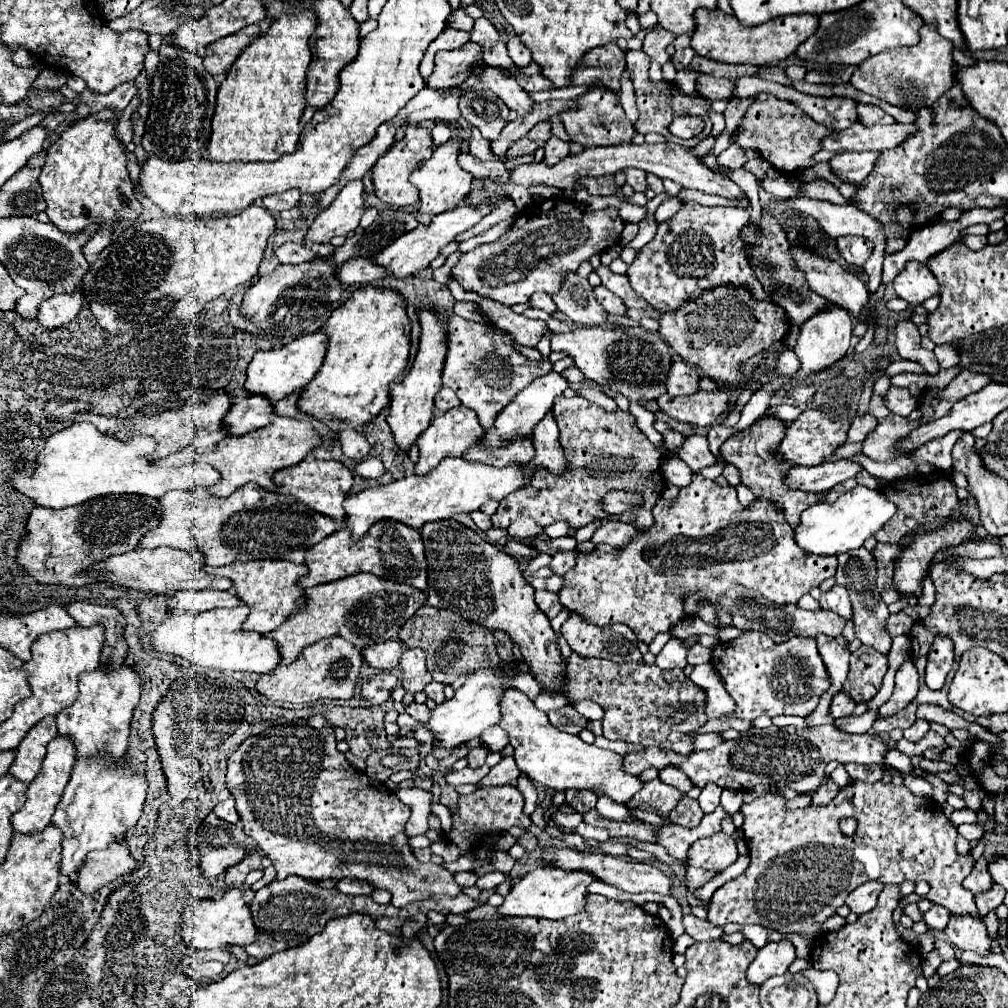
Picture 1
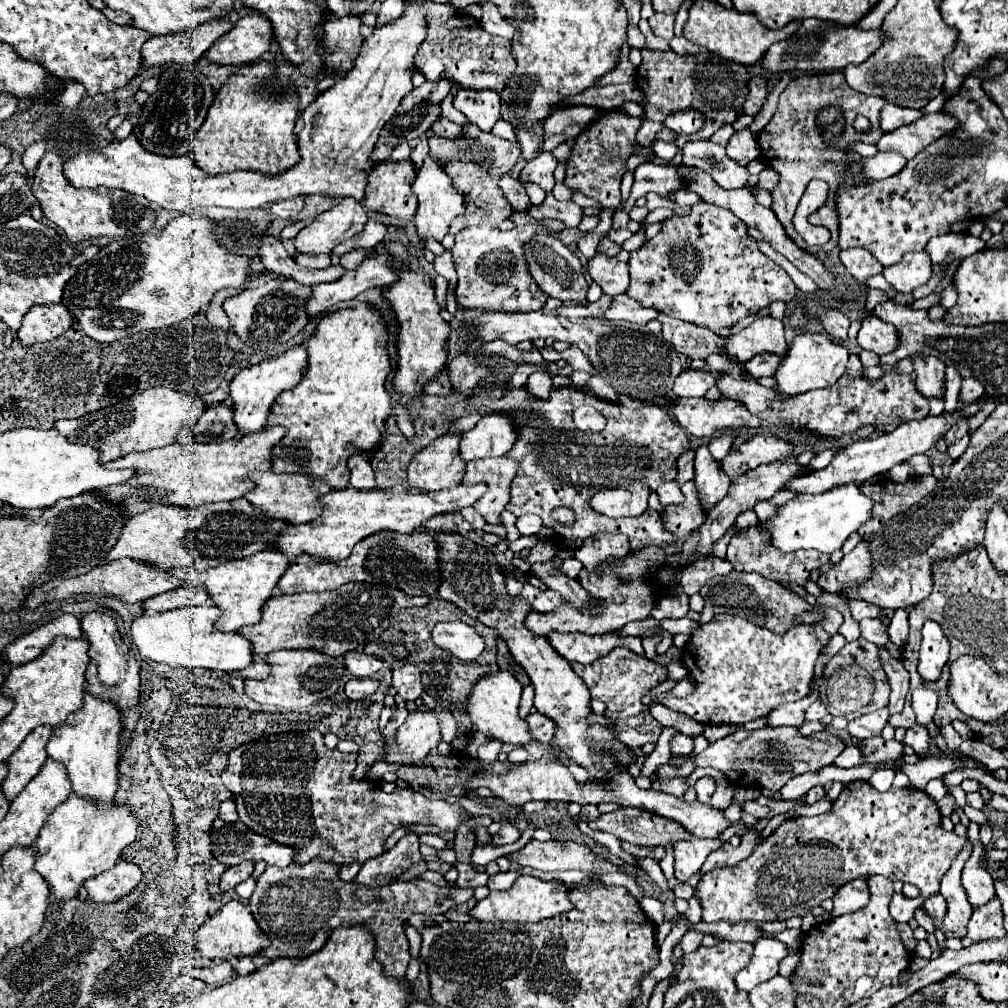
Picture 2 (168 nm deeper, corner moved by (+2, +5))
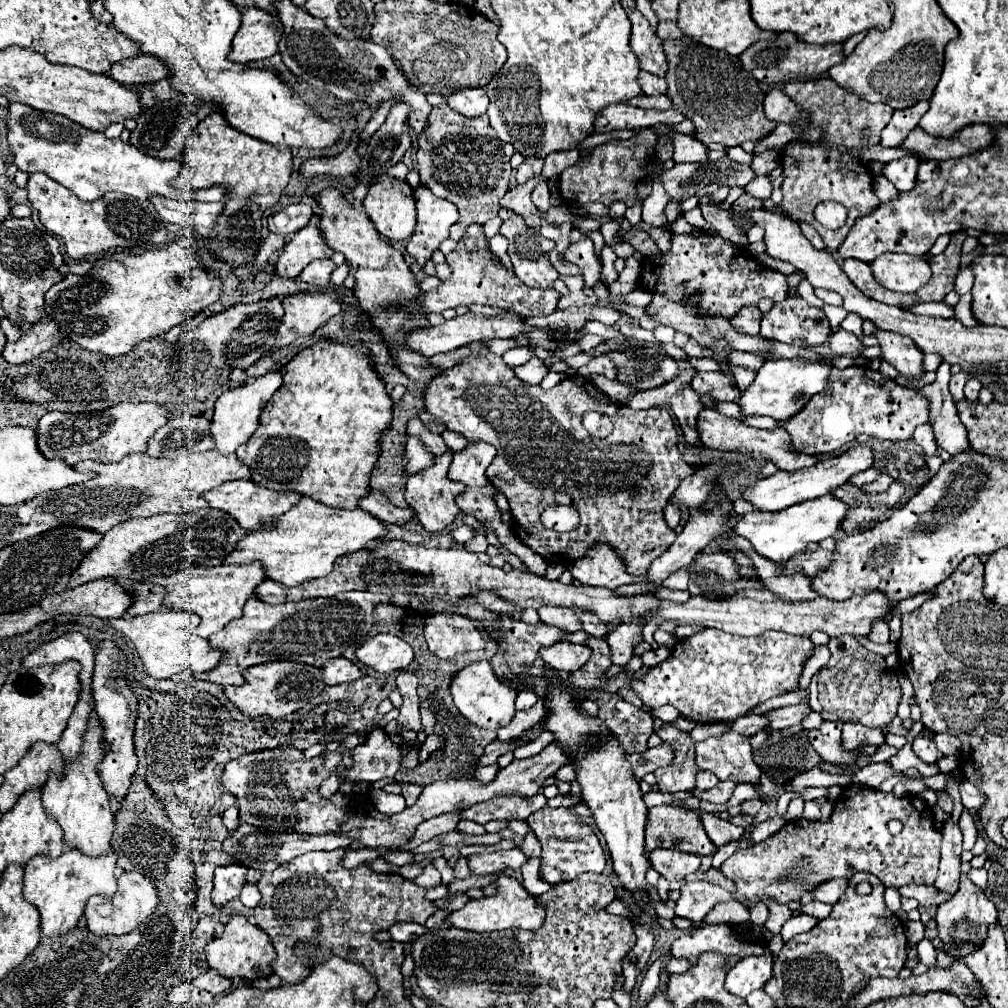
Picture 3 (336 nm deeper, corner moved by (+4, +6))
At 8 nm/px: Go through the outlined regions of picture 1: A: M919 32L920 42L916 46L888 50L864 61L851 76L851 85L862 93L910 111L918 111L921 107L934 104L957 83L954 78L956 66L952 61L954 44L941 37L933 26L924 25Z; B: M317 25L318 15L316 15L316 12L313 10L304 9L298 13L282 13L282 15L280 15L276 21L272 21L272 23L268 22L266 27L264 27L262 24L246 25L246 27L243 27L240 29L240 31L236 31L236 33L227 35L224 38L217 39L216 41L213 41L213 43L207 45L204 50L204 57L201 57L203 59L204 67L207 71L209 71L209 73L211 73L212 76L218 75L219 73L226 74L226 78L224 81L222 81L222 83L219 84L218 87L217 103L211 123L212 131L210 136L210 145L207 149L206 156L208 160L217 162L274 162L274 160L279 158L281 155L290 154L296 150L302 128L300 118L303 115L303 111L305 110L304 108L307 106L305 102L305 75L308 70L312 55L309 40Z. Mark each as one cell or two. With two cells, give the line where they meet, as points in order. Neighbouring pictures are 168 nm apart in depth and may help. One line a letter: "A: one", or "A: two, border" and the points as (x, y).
A: one
B: two, border (264, 27), (236, 56), (226, 73)

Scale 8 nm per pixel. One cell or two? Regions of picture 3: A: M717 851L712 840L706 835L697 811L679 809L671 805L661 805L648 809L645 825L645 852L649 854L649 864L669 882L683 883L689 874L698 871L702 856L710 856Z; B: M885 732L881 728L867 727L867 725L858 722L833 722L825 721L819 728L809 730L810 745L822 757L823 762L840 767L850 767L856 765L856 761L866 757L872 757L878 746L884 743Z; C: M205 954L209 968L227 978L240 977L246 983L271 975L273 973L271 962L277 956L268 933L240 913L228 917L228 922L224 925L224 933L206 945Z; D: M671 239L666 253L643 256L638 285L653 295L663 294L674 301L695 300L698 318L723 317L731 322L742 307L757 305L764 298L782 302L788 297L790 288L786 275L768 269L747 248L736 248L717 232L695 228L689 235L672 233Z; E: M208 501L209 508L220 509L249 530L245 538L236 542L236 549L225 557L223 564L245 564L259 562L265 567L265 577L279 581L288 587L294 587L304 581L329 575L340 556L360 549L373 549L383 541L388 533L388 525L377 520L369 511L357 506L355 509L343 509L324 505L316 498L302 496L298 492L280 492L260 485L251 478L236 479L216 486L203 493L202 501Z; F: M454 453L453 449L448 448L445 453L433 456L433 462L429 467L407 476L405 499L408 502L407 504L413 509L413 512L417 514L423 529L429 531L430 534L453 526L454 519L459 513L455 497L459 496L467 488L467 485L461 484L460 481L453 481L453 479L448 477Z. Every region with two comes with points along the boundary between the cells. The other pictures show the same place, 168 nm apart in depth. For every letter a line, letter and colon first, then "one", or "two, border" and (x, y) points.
A: two, border (649, 854), (655, 848), (676, 847), (701, 856)
B: two, border (843, 724), (840, 740), (849, 751), (857, 749), (862, 744), (877, 746)
C: one
D: one
E: two, border (303, 496), (288, 510), (283, 512), (270, 527), (265, 526), (249, 531)
F: one

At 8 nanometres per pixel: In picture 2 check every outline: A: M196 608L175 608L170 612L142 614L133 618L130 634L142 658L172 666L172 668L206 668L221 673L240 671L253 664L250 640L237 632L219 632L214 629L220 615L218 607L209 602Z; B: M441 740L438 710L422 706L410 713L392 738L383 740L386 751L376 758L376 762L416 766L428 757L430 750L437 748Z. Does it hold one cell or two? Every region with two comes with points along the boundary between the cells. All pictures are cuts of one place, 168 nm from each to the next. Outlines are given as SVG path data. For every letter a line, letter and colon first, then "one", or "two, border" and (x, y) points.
A: one
B: one

